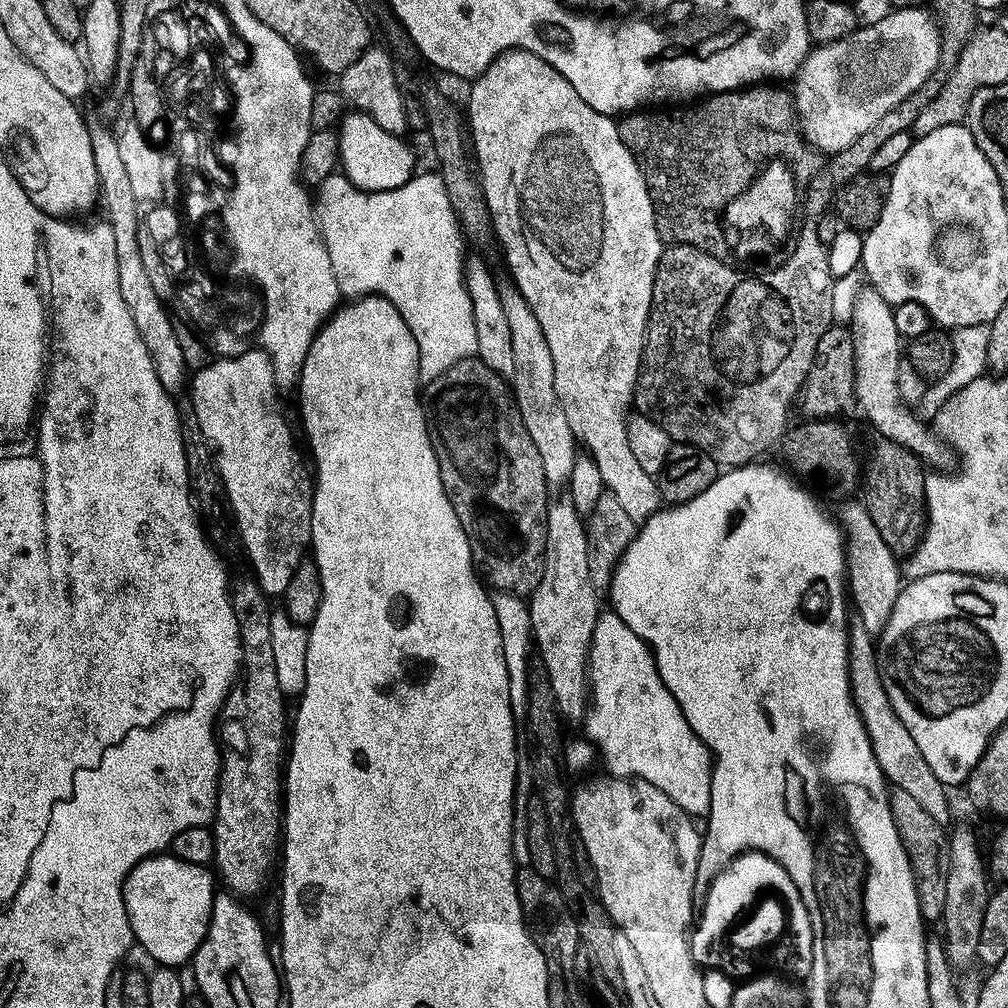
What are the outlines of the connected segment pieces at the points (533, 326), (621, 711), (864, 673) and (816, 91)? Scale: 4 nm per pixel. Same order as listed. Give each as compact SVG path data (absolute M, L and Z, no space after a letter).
M511 282L501 283L499 290L502 310L510 321L510 339L514 345L514 374L511 379L516 405L520 407L522 420L534 446L538 446L549 489L563 489L574 470L578 441L570 430L566 410L558 400L558 390L554 388L554 358L550 358L550 346L546 346L546 338L542 334L542 328L538 326L538 318L534 318L534 310L530 310L526 298L516 285Z
M605 610L597 615L588 651L588 682L590 703L586 713L586 736L594 743L599 759L604 759L608 767L605 769L617 778L650 782L650 786L658 786L662 794L669 796L689 816L707 817L711 805L714 757L698 739L690 722L686 722L686 714L682 714L674 694L666 690L666 682L658 674L656 659L652 657L647 642L634 634L634 630L630 630L630 626L626 626L614 611Z
M857 614L849 619L848 677L852 701L862 718L863 726L866 727L870 746L874 750L874 758L878 758L878 766L882 770L885 781L891 787L901 787L902 790L906 790L918 805L922 806L922 810L926 810L927 814L932 815L937 821L946 821L949 789L940 781L938 774L930 770L930 765L926 763L926 758L922 758L922 750L918 750L914 737L894 714L877 669L874 638L866 630L862 618Z
M923 6L914 8L896 8L882 22L874 22L857 28L852 36L842 38L838 42L830 42L813 47L796 72L791 85L792 103L796 106L796 119L800 121L800 131L804 139L824 154L841 152L850 146L882 114L890 114L902 98L910 98L926 78L938 66L940 61L940 26L937 17Z

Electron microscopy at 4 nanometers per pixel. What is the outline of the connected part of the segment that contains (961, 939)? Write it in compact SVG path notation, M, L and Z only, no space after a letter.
M958 826L953 831L949 831L944 873L946 875L946 902L940 921L942 927L944 926L941 940L948 963L951 964L953 971L960 972L960 970L968 969L972 964L975 965L977 961L979 931L990 895L985 861L983 864L976 850L974 834L966 826Z

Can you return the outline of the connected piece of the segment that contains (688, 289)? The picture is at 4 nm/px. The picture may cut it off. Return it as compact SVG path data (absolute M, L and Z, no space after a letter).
M808 224L795 237L790 251L783 261L767 270L753 274L748 270L726 264L724 261L698 250L694 246L674 244L665 247L656 263L654 286L652 287L652 309L648 315L648 332L644 336L644 363L640 370L639 391L644 392L651 411L658 417L660 425L671 434L677 444L693 444L698 450L706 450L717 465L725 469L738 468L741 464L750 464L761 459L767 448L781 443L782 437L790 427L788 415L792 412L792 403L797 403L800 389L804 387L804 379L814 362L814 354L818 350L818 338L833 327L834 319L831 310L831 294L834 277L828 261L828 244L820 237L820 232L814 225Z

